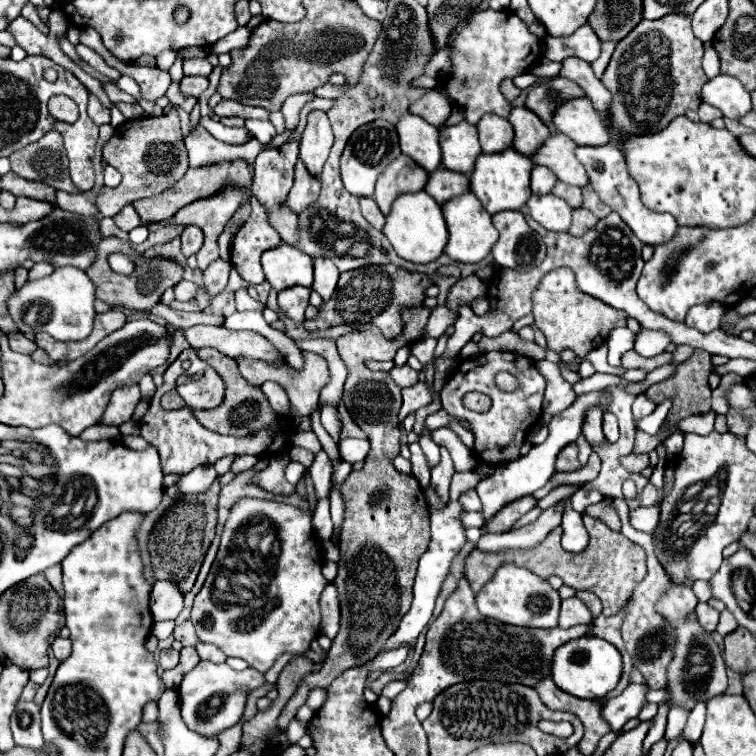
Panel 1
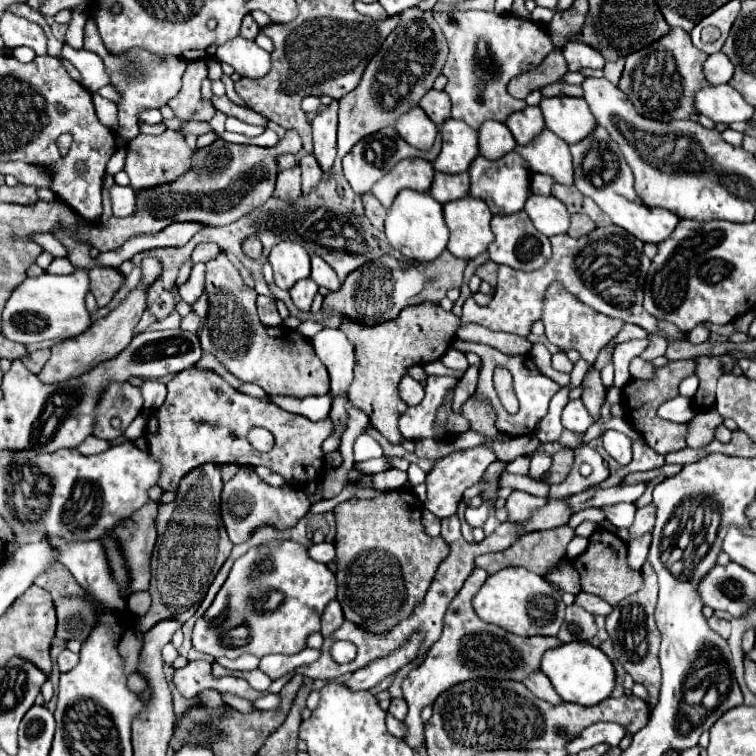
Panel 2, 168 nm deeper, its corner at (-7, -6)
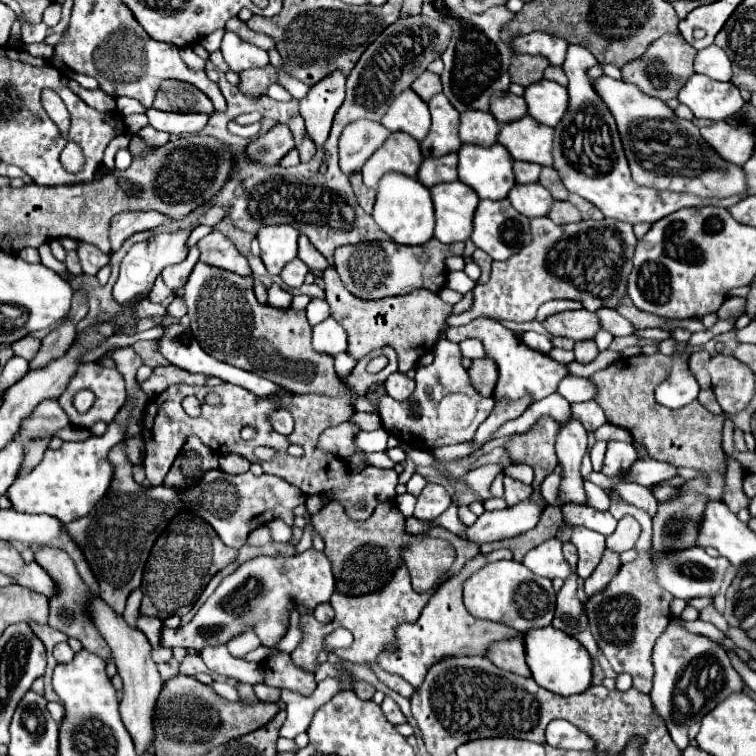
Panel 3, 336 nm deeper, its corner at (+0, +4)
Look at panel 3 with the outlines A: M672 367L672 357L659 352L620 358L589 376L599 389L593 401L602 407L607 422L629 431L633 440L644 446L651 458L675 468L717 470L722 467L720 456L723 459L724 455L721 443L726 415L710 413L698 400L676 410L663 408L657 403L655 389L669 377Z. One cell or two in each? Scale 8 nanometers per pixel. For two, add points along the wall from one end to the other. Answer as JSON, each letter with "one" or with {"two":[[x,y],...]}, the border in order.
{"A":"one"}

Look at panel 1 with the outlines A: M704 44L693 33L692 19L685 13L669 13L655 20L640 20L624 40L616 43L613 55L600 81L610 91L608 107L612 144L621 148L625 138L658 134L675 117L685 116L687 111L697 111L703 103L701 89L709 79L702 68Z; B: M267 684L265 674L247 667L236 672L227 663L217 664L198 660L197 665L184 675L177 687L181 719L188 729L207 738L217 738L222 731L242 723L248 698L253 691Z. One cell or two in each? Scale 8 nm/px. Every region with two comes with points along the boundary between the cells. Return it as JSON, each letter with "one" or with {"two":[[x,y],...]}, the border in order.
{"A":"one","B":"one"}

